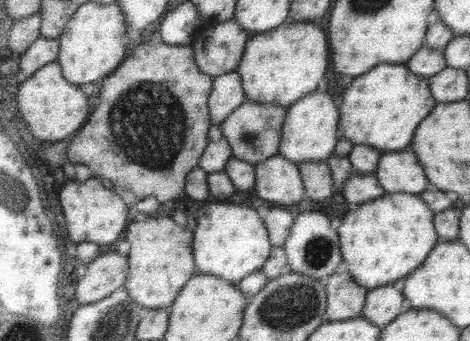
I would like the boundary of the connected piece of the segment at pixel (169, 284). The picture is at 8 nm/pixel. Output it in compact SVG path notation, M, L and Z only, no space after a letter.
M141 217L128 226L127 235L124 238L127 238L131 247L127 256L129 269L123 287L130 293L130 298L142 308L169 309L172 302L178 297L179 290L190 278L198 274L192 252L193 230L187 225L178 225L172 217Z

